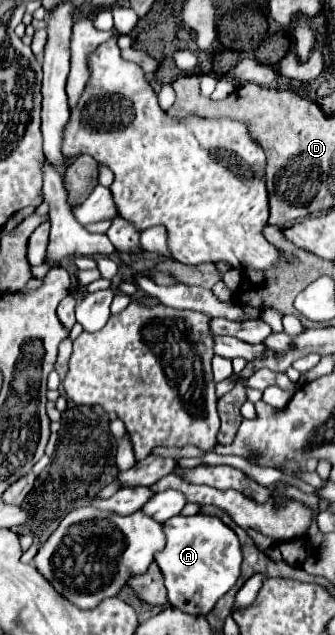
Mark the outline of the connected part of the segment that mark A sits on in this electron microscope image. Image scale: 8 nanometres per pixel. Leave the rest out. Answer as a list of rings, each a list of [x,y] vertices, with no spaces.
[[[195,514],[195,516],[175,516],[163,524],[167,544],[165,548],[155,556],[155,562],[159,564],[163,576],[165,576],[165,588],[171,606],[189,612],[189,614],[209,614],[209,610],[217,604],[217,600],[237,582],[239,568],[241,568],[241,546],[235,536],[235,532],[225,526],[219,518],[207,516],[207,514]]]

